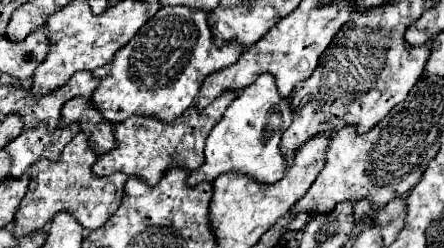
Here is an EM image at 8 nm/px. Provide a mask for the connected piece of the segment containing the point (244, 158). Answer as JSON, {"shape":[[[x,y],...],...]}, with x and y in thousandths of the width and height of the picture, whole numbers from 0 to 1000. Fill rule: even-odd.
{"shape":[[[590,298],[572,339],[541,363],[536,395],[514,427],[500,484],[464,556],[459,661],[446,685],[428,694],[428,750],[455,726],[482,726],[505,694],[545,694],[586,734],[613,742],[635,718],[644,694],[644,637],[631,613],[631,548],[662,484],[662,435],[653,395],[626,379],[613,298]]]}

